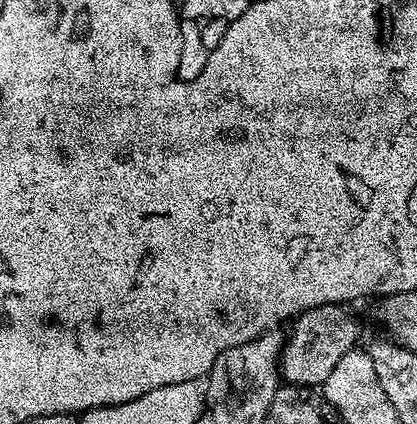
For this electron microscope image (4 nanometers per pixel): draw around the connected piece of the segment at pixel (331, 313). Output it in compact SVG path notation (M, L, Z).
M342 304L318 306L296 316L293 329L284 342L280 355L280 374L292 386L317 387L329 377L345 353L354 350L359 337L359 323Z

